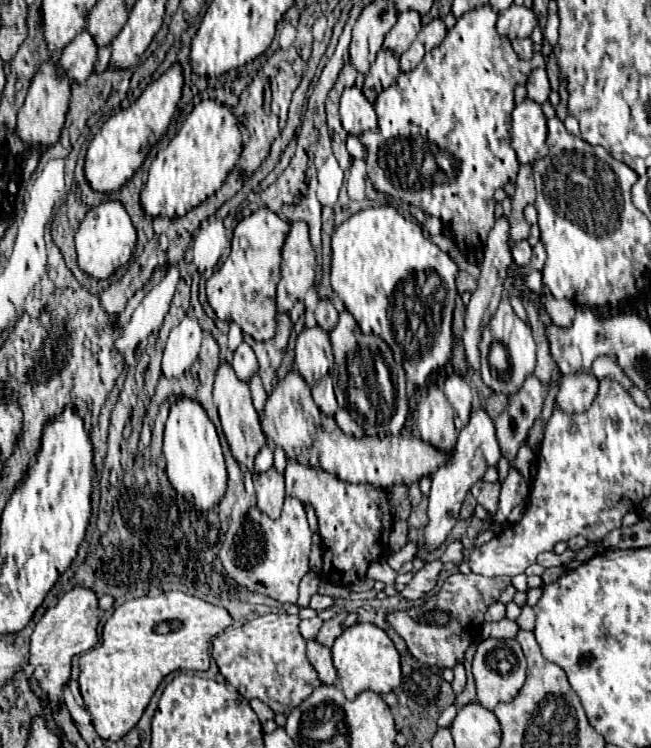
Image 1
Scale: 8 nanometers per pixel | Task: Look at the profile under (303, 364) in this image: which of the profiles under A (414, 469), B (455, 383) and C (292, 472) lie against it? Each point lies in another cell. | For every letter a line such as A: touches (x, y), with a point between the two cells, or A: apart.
A: touches (302, 377)
B: apart
C: apart

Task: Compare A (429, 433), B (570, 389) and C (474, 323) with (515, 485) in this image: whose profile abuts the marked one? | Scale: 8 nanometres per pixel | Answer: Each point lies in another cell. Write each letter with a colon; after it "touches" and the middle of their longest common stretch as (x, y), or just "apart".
A: apart
B: apart
C: apart

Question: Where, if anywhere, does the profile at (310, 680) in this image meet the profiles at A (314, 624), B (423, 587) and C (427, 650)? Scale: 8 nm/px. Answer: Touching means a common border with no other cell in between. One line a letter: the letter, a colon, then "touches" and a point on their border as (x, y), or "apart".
A: touches (300, 632)
B: apart
C: apart

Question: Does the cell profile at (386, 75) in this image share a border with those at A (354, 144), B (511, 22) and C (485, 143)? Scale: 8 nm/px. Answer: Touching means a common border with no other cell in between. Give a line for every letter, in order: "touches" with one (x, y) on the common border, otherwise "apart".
A: apart
B: apart
C: touches (386, 87)

